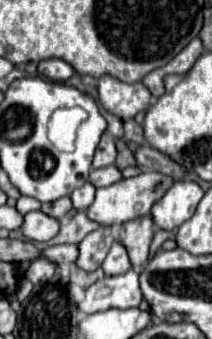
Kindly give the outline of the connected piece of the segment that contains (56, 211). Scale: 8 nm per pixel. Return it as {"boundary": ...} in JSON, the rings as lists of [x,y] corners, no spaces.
{"boundary":[[[62,197],[62,199],[58,199],[58,201],[54,201],[54,203],[42,203],[42,211],[46,213],[46,215],[50,215],[50,217],[54,217],[54,219],[62,219],[62,217],[66,217],[66,213],[72,209],[72,201],[68,201],[68,197]]]}

